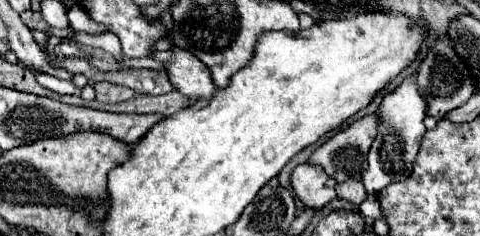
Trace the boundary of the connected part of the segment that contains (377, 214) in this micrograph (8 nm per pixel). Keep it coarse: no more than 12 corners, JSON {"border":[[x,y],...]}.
{"border":[[377,197],[359,205],[363,217],[383,219]]}

